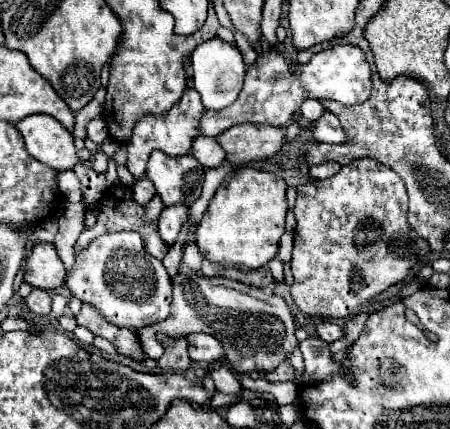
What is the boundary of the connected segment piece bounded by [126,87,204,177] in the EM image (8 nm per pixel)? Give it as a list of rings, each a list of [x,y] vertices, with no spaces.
[[[188,87],[184,89],[180,101],[168,109],[168,113],[162,113],[160,117],[148,113],[144,115],[140,121],[136,121],[134,129],[132,129],[132,137],[128,141],[128,169],[134,177],[144,177],[144,171],[146,171],[146,163],[148,163],[148,157],[154,149],[160,149],[168,155],[184,155],[190,151],[192,147],[192,141],[196,139],[198,135],[198,119],[204,111],[204,105],[200,101],[200,95],[196,93],[194,87]]]

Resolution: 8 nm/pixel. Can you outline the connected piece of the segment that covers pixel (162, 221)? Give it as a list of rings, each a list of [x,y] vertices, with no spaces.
[[[170,205],[164,207],[158,217],[158,233],[164,243],[172,245],[178,239],[178,233],[188,219],[188,207],[186,205]]]

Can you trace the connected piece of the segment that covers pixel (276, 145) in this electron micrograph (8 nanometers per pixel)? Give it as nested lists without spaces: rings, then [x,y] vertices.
[[[234,125],[216,137],[232,165],[258,161],[282,151],[282,129],[272,125]]]

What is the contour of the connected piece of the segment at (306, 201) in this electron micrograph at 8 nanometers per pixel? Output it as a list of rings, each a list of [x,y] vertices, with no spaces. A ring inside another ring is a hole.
[[[354,159],[348,165],[324,181],[308,181],[296,187],[296,231],[294,231],[294,251],[292,251],[292,299],[296,307],[310,315],[322,319],[346,319],[358,307],[378,297],[390,285],[402,281],[416,263],[420,263],[430,251],[428,243],[416,235],[408,225],[408,195],[402,179],[386,165],[374,159]]]

